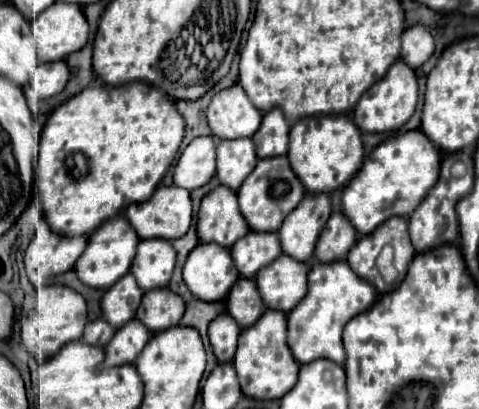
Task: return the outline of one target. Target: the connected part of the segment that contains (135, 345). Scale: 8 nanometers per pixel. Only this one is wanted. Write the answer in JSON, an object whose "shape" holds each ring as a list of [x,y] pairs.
{"shape":[[[130,320],[124,328],[116,330],[114,338],[104,348],[108,366],[134,364],[136,356],[142,352],[148,340],[150,340],[148,328],[144,328],[144,324],[140,324],[138,320]]]}

